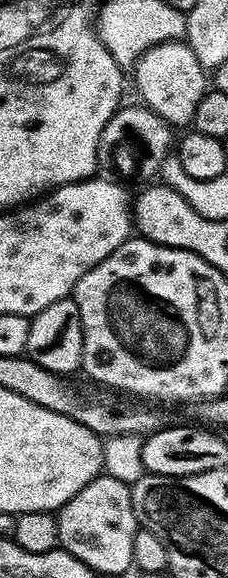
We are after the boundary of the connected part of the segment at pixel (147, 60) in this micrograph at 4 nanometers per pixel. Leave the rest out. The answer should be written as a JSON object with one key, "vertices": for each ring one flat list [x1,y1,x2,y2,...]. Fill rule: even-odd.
{"vertices":[[170,40,149,49,133,65,135,88,142,103,169,126,190,125,197,114,197,102,209,90,208,69,197,62,197,54,183,40]]}

